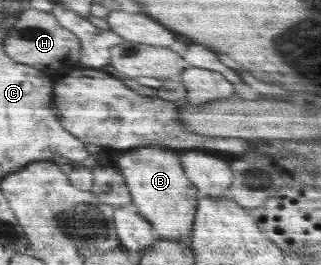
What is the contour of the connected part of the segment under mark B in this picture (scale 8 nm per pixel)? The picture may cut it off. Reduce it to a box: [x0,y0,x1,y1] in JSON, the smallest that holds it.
[117,146,200,243]

